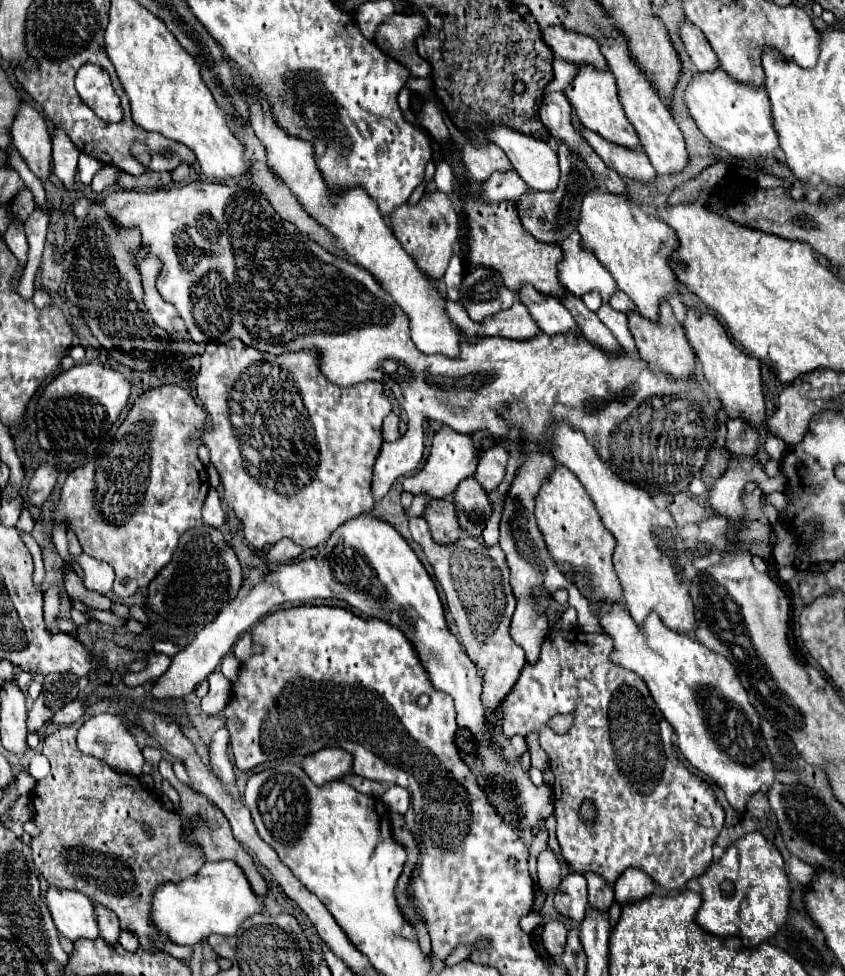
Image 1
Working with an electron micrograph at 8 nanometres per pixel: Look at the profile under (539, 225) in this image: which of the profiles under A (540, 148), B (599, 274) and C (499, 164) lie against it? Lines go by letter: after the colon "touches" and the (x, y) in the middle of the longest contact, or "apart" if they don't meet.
A: touches (559, 176)
B: touches (568, 237)
C: apart

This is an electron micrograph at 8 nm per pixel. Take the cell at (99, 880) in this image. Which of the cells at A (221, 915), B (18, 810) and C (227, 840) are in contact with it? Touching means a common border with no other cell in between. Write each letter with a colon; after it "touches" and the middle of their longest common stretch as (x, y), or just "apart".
A: touches (154, 895)
B: touches (32, 807)
C: touches (189, 840)

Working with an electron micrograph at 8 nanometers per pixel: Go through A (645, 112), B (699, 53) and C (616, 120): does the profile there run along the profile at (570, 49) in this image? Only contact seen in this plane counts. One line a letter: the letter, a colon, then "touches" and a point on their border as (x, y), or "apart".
A: touches (605, 57)
B: apart
C: touches (593, 67)

